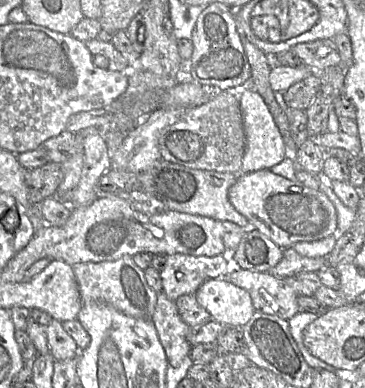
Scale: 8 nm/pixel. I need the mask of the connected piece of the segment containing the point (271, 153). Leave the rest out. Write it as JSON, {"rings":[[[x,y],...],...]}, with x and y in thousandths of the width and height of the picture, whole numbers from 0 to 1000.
{"rings":[[[685,219],[652,235],[674,353],[674,387],[663,412],[660,446],[740,436],[786,405],[778,358],[718,247]]]}

